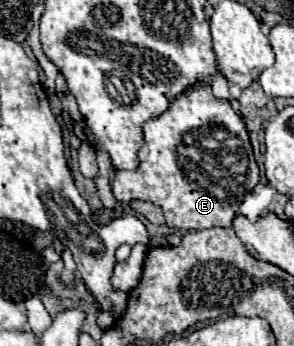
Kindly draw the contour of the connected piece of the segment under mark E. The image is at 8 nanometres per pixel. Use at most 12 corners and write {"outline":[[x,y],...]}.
{"outline":[[210,86],[144,124],[120,202],[176,230],[228,228],[258,164]]}

